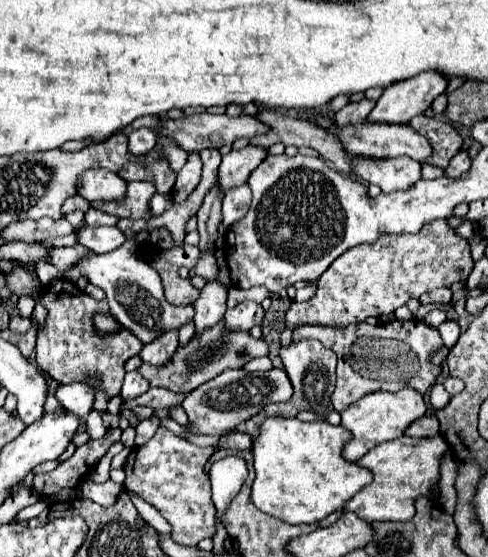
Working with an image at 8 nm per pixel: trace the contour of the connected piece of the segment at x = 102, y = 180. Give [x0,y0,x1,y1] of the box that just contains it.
[76,169,126,201]

